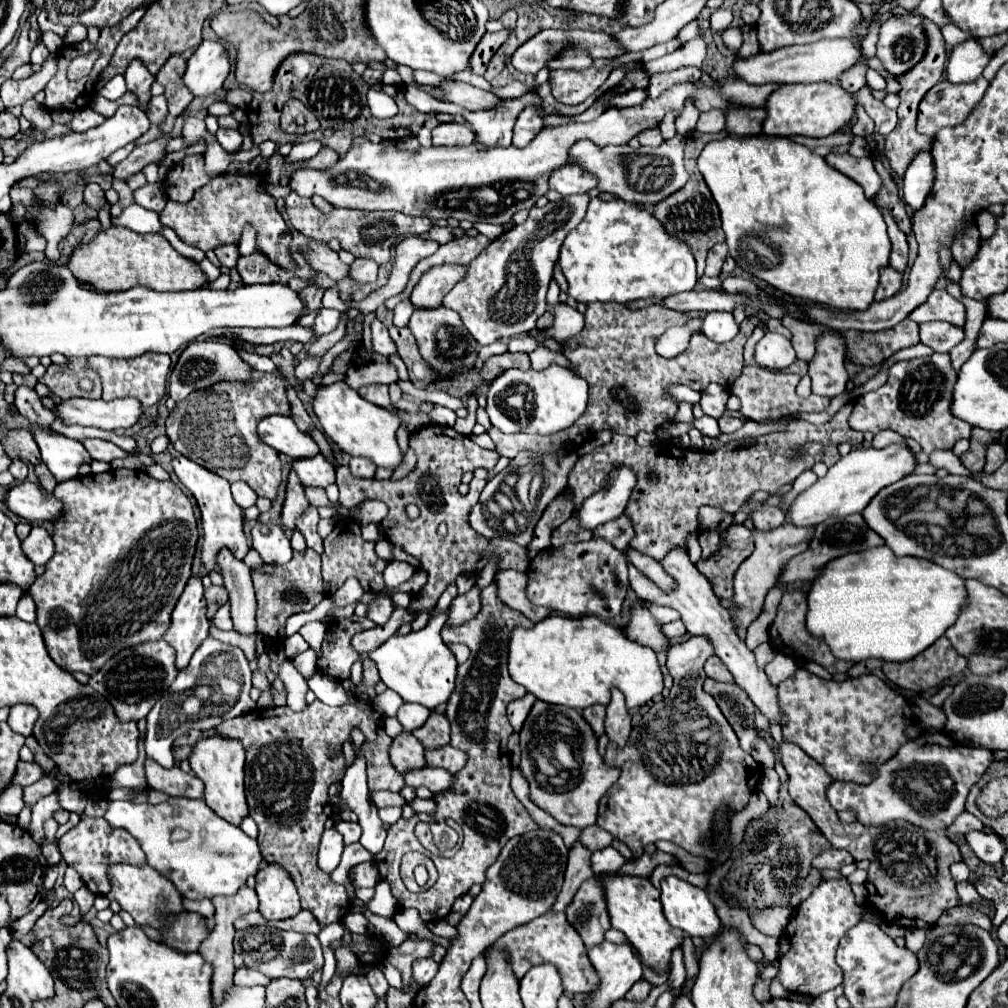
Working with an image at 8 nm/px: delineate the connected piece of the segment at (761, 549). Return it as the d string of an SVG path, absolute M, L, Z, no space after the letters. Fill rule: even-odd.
M782 524L774 530L762 532L762 530L752 530L756 548L754 552L740 564L740 568L734 574L734 596L732 596L732 608L728 608L732 616L734 628L748 628L762 612L762 602L768 590L776 584L776 578L780 574L780 568L790 560L792 556L804 552L808 548L808 542L812 538L814 528L792 528L792 524Z

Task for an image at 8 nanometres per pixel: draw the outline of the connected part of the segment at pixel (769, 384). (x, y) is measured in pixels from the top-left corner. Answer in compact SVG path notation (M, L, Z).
M746 366L742 370L740 378L730 388L730 392L736 394L742 402L738 412L750 420L756 420L756 422L776 420L780 416L794 414L794 412L824 412L830 406L830 398L826 398L826 396L810 394L808 398L800 398L796 394L796 386L798 386L796 374L772 374L772 372L754 368L754 366Z

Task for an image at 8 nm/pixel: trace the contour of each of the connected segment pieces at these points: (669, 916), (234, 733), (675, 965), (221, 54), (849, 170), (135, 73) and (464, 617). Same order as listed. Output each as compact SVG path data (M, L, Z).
M676 876L664 878L662 906L666 920L682 932L688 932L688 936L712 938L720 932L722 922L706 890L692 886L690 882L680 882Z
M350 696L350 702L344 706L326 706L318 698L308 704L302 712L294 712L288 706L264 709L260 712L248 712L244 716L226 720L224 724L218 726L220 734L226 734L230 738L240 738L246 750L246 802L248 802L248 814L254 818L258 824L258 844L260 852L266 862L278 862L282 864L300 894L300 902L304 910L310 910L316 920L322 926L328 926L332 922L340 922L342 916L352 908L346 890L342 884L332 882L332 878L318 868L318 844L324 832L324 822L330 816L330 806L328 806L328 788L334 782L340 782L348 762L342 750L344 742L352 742L352 730L360 728L364 734L364 744L360 746L362 756L366 758L366 772L368 772L368 790L370 794L378 790L390 790L390 792L400 792L404 788L404 780L396 768L392 768L392 762L388 760L388 748L392 738L384 732L382 726L382 714L372 708L372 704L360 700L358 696Z
M674 948L672 952L672 970L670 970L670 986L676 990L674 994L678 996L680 994L680 986L684 982L684 976L686 976L686 970L684 970L684 960L682 960L682 950L680 948Z
M204 40L188 58L182 82L196 98L204 98L222 88L228 72L230 62L222 44Z
M832 152L826 156L826 162L832 168L836 168L838 172L842 172L844 176L858 182L864 188L868 198L874 198L876 192L880 190L882 180L880 180L878 172L874 170L874 164L870 158L854 158L850 154L834 154Z
M140 58L132 60L124 72L128 90L132 90L138 98L140 98L140 108L146 110L146 104L150 100L150 86L154 82L154 76L148 72L148 68L144 68L144 64L140 62Z
M472 588L470 592L456 596L448 610L448 626L460 626L468 620L472 620L480 612L480 590Z

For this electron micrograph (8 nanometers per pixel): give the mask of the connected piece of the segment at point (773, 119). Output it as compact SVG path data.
M816 82L816 84L782 84L766 100L766 120L762 124L768 136L790 136L802 134L810 138L822 138L842 128L854 114L856 102L838 84Z

